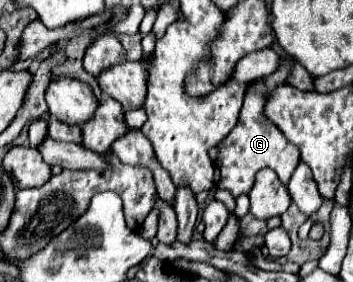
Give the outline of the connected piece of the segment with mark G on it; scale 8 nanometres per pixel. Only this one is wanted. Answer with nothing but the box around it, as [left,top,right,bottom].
[215,41,299,197]

